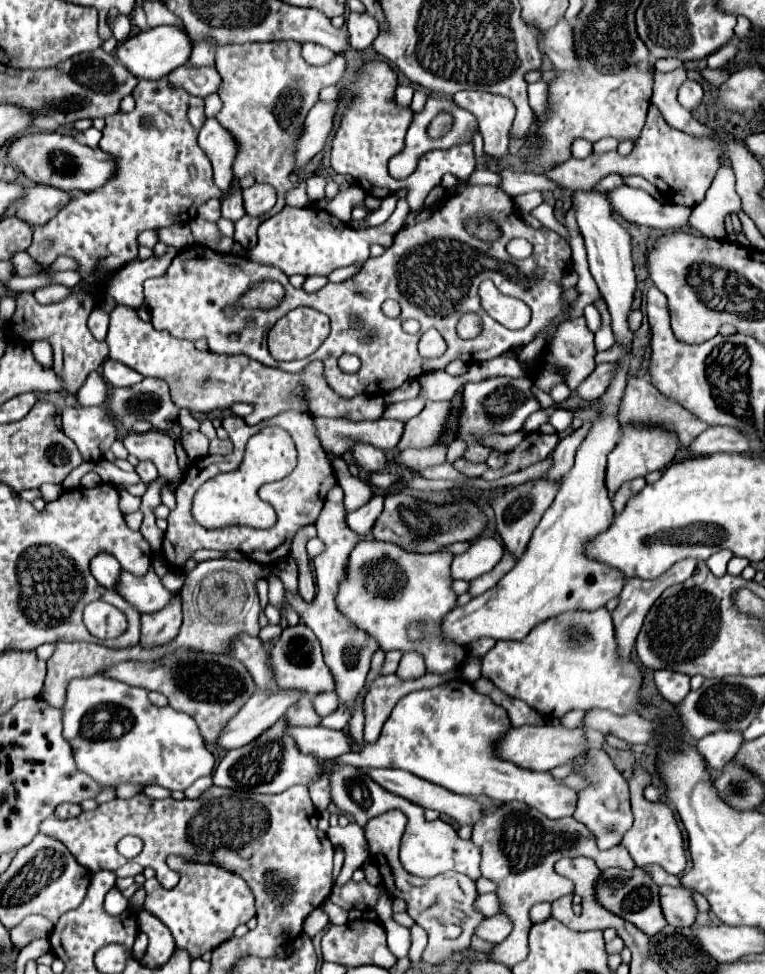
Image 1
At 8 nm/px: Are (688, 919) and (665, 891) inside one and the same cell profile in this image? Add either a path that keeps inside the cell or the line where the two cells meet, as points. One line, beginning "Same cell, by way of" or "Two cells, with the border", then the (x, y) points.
Same cell, by way of (673, 894)

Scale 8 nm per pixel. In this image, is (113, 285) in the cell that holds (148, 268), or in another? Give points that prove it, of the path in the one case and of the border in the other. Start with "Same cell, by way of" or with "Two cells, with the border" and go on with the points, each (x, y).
Same cell, by way of (132, 279)

